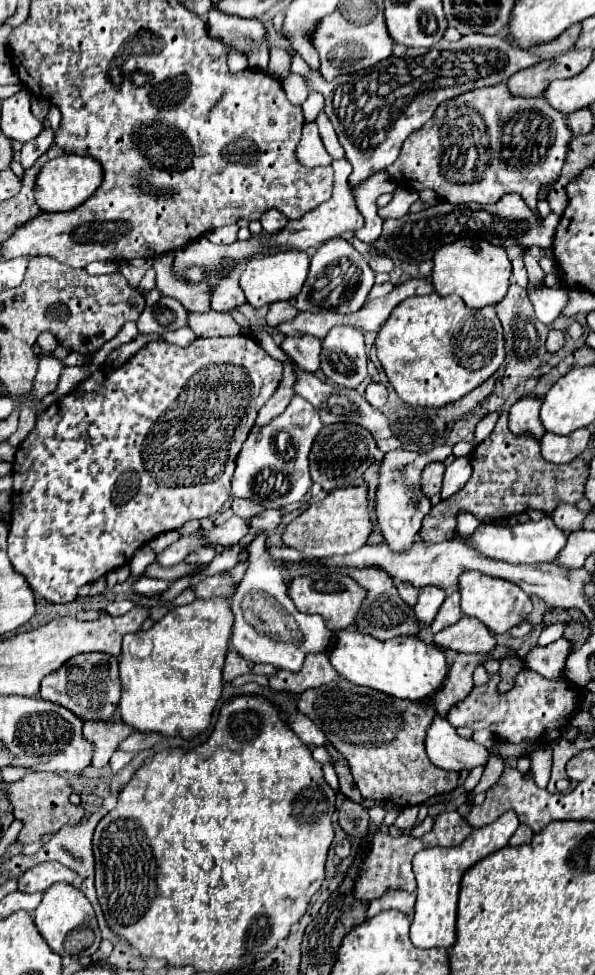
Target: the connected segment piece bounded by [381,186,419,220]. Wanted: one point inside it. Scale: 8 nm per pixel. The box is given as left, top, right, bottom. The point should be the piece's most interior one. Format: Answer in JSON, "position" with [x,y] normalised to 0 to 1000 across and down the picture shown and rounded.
{"position":[679,202]}

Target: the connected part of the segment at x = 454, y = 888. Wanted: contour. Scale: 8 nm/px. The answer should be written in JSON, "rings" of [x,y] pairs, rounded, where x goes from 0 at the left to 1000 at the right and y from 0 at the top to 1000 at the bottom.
{"rings":[[[849,833],[829,845],[795,851],[795,855],[765,870],[714,870],[694,880],[694,894],[701,901],[701,927],[691,946],[691,966],[701,972],[758,972],[765,968],[765,946],[768,946],[768,919],[778,896],[815,878],[849,870],[855,859],[869,851],[872,843],[862,833]]]}

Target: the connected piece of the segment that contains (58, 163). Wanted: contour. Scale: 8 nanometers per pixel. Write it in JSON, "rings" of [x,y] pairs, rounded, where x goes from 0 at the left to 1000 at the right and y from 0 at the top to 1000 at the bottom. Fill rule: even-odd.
{"rings":[[[106,158],[99,162],[82,164],[59,187],[59,205],[72,217],[116,217],[136,211],[173,187],[173,172],[153,160],[133,158]]]}

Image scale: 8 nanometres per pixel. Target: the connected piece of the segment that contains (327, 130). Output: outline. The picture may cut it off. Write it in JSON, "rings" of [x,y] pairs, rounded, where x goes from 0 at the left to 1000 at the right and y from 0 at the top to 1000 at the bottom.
{"rings":[[[539,115],[529,125],[533,125],[533,129],[536,129],[539,144],[543,144],[546,152],[550,152],[550,156],[556,158],[556,162],[563,162],[563,164],[566,164],[566,162],[576,162],[580,156],[576,156],[576,152],[573,152],[573,148],[570,148],[570,144],[566,144],[566,137],[563,137],[563,133],[560,133],[553,121]]]}

